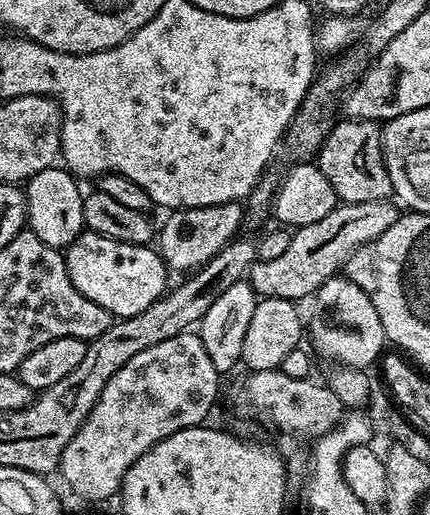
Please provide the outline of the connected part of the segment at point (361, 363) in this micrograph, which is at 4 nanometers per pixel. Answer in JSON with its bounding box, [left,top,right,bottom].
[309,276,385,371]

